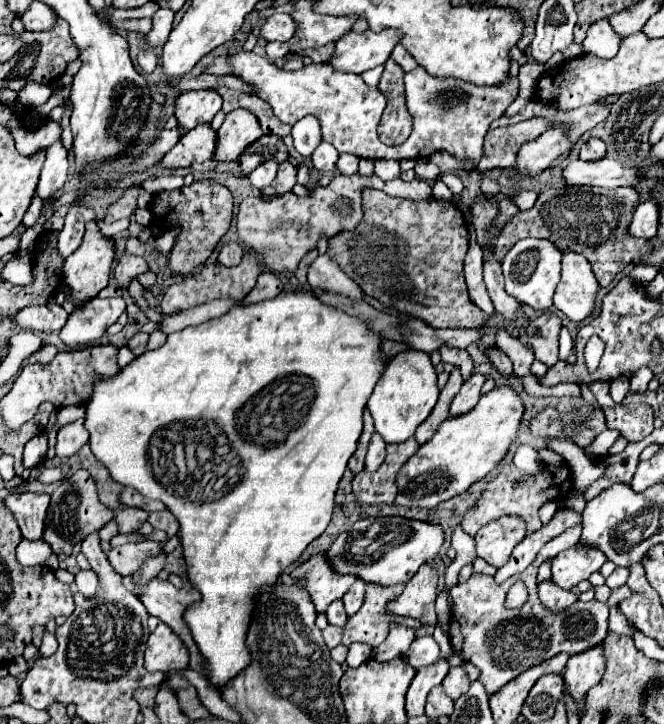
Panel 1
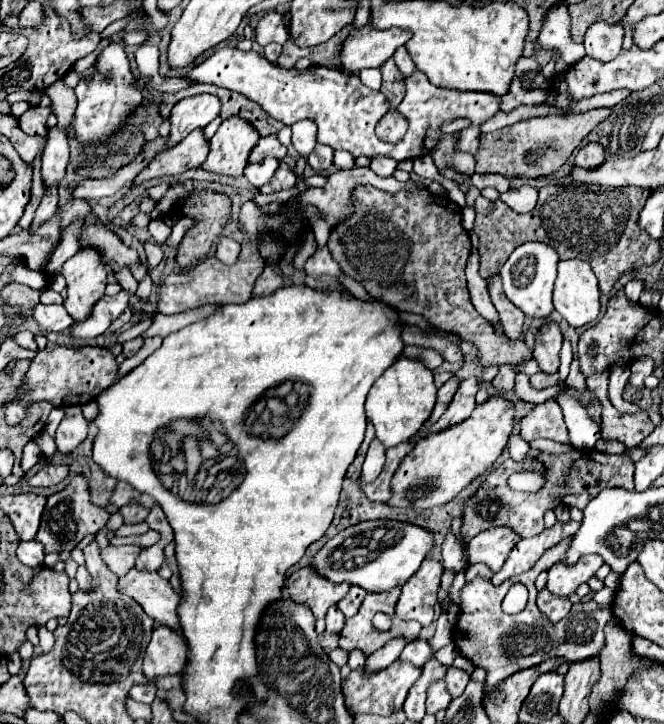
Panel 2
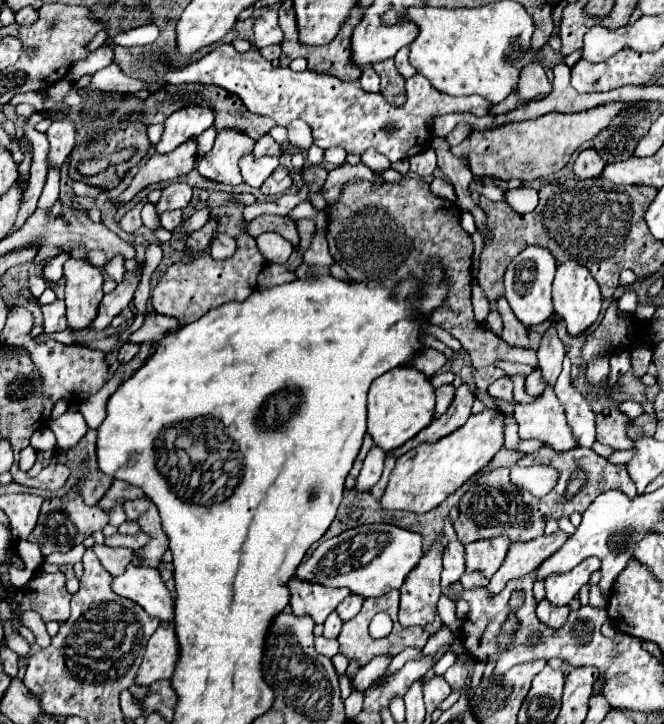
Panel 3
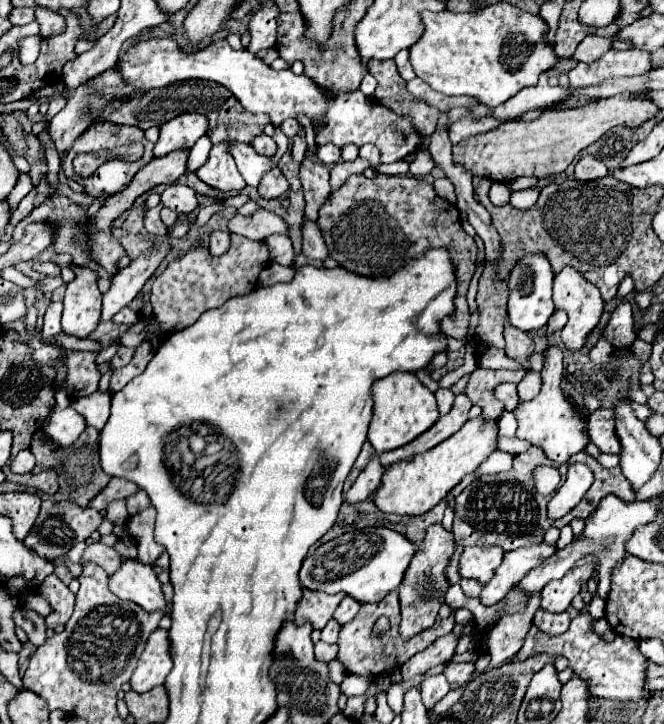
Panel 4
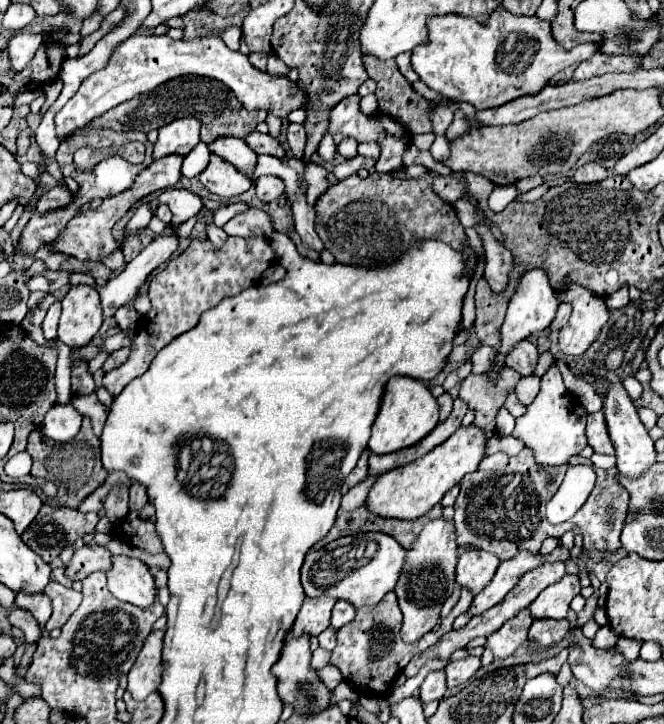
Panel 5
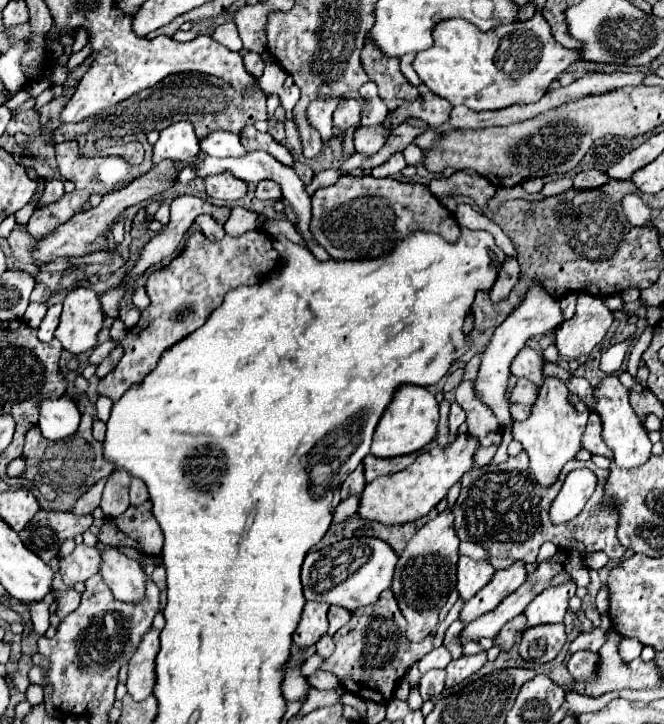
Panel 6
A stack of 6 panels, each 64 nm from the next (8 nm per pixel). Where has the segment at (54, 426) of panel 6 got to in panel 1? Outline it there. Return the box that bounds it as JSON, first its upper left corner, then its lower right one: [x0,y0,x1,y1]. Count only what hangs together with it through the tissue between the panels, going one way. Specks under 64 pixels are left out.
[56,418,88,458]

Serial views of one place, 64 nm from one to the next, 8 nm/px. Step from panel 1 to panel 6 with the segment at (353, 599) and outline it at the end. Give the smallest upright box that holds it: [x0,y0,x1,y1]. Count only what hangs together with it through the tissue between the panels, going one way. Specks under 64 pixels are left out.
[328,606,350,636]

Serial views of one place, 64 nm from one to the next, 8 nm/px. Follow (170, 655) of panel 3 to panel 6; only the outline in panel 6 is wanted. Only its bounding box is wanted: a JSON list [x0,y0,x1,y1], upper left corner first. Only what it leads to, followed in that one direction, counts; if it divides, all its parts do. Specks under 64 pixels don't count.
[126,628,160,702]

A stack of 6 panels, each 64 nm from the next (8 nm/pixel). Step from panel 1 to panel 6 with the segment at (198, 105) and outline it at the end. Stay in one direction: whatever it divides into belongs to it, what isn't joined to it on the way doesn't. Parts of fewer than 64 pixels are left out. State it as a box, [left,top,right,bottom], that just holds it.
[154,124,200,164]

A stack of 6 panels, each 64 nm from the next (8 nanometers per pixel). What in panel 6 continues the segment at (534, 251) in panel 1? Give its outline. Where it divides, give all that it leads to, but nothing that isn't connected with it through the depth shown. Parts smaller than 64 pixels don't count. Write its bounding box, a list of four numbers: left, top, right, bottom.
[472,284,564,428]

